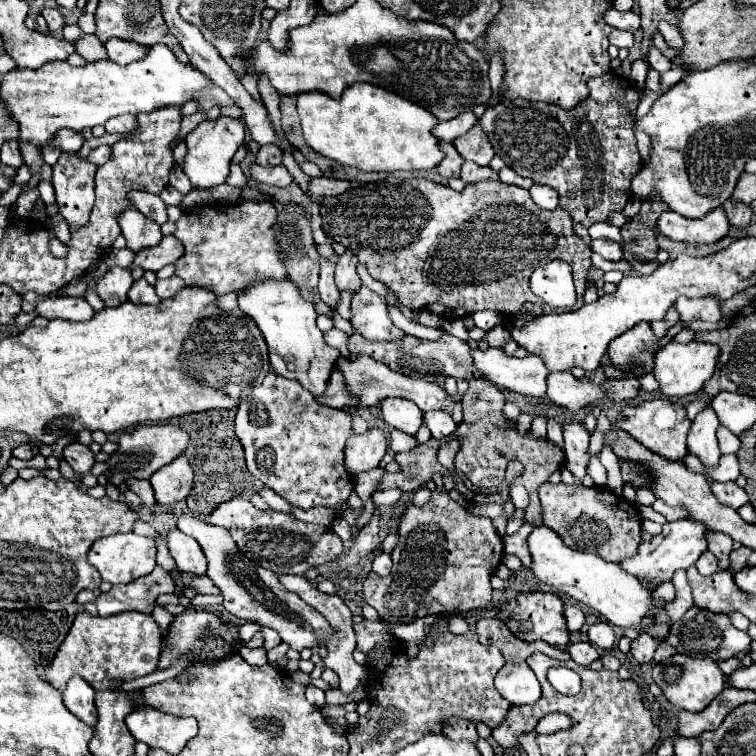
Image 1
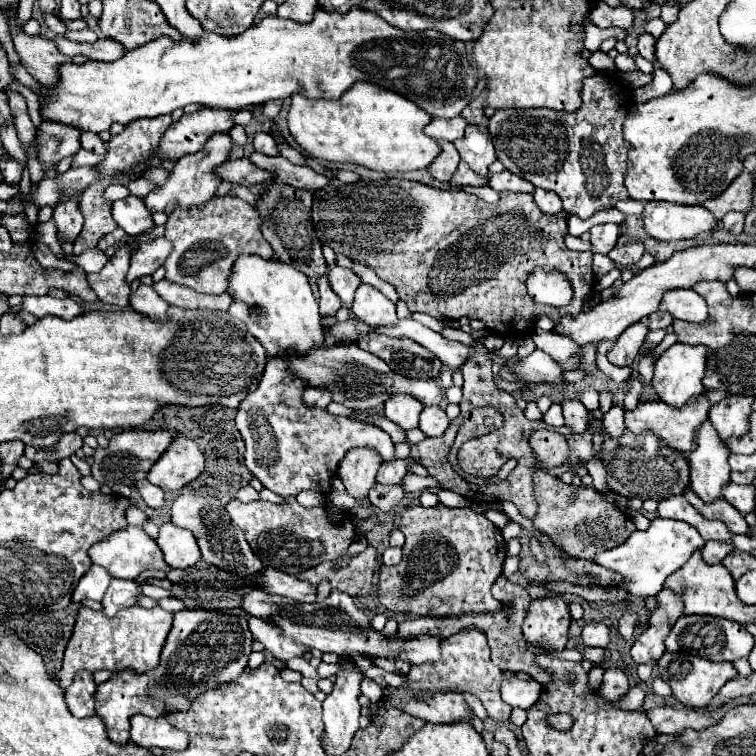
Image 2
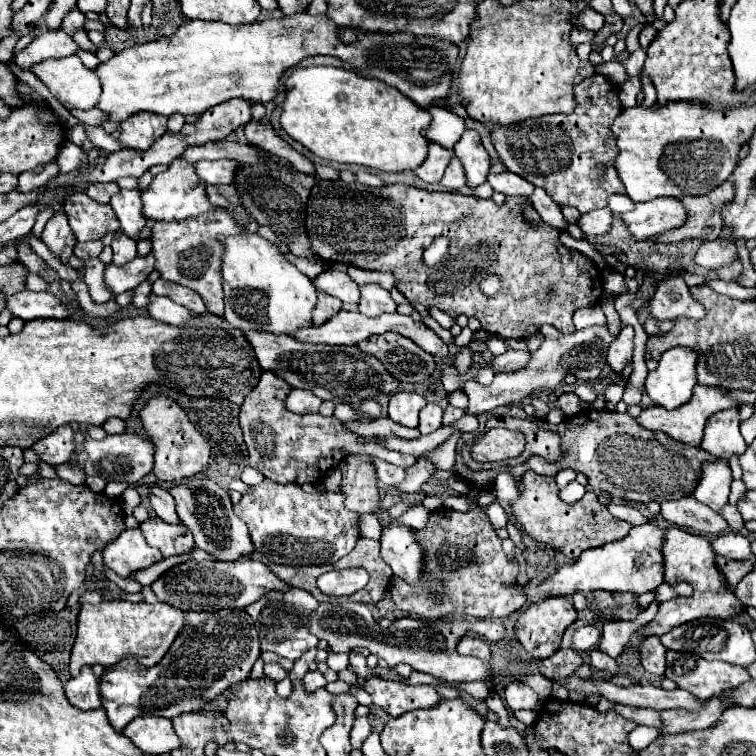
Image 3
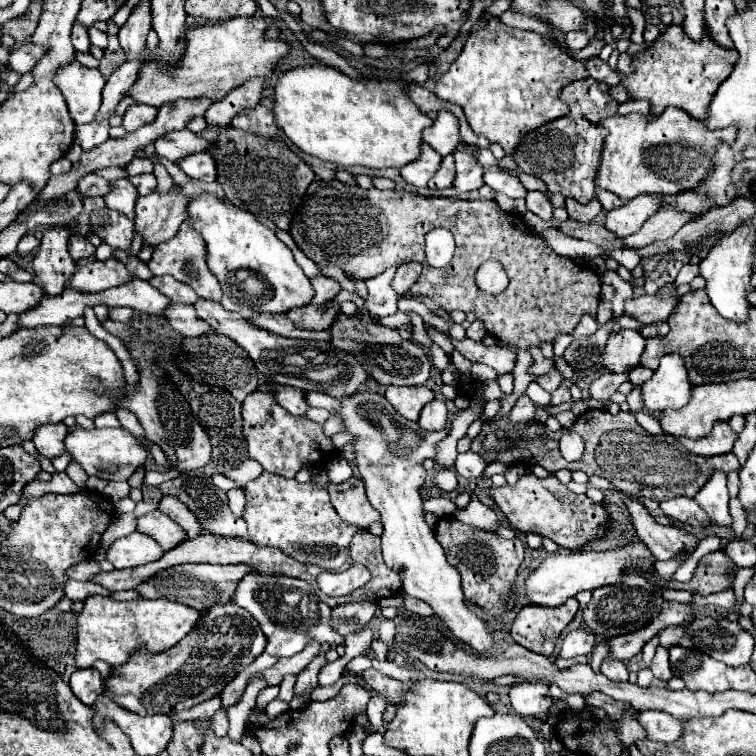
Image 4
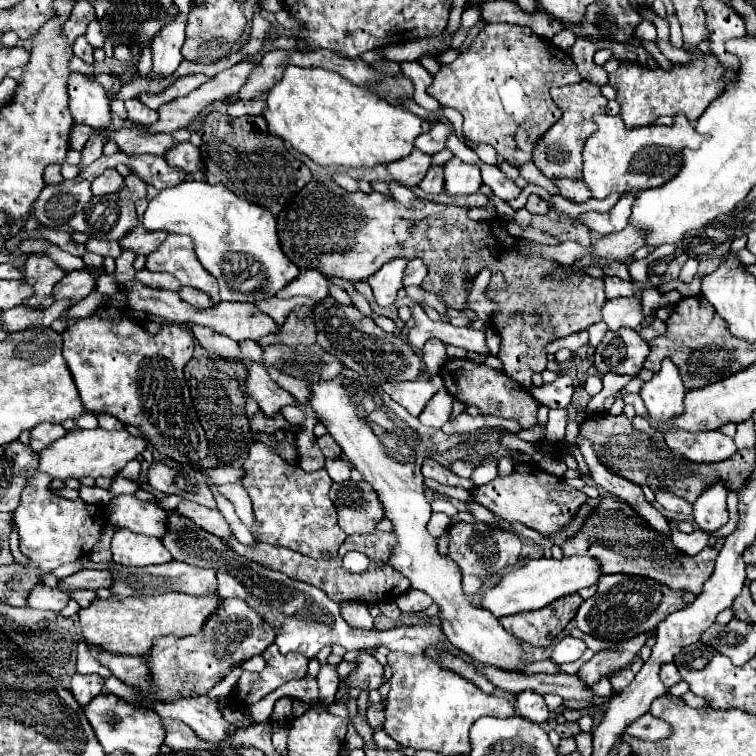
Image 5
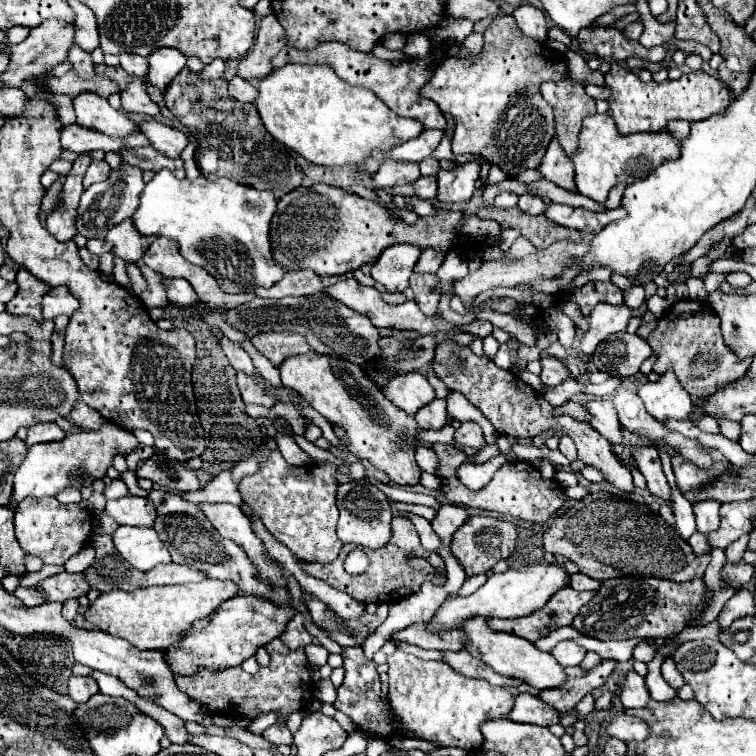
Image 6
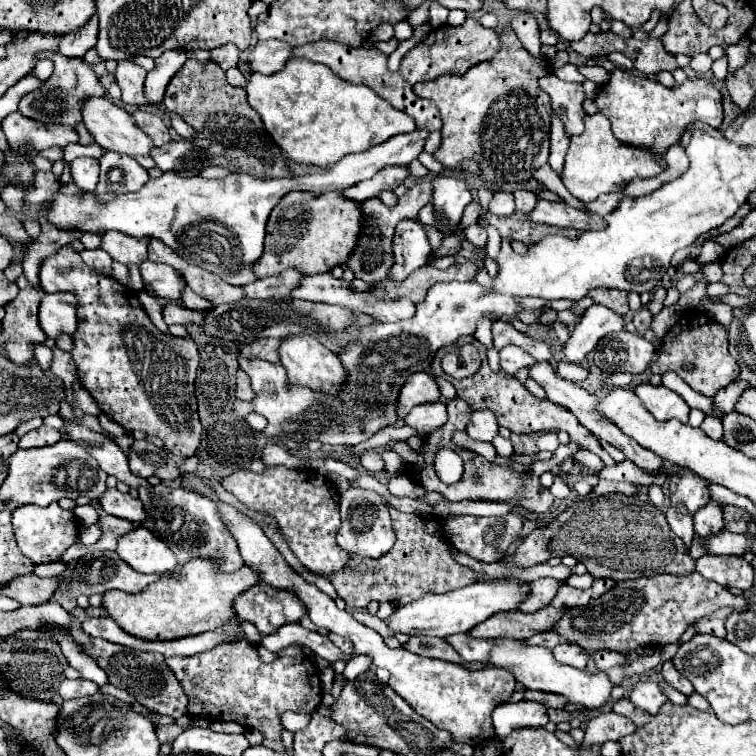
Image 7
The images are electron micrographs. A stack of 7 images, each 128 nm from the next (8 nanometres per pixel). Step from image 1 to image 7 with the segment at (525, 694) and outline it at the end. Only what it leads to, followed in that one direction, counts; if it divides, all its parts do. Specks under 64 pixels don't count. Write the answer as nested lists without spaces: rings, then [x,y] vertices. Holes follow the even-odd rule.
[[[528,700],[508,702],[508,704],[500,704],[492,712],[492,720],[494,720],[496,734],[500,738],[504,738],[504,736],[508,736],[508,732],[512,732],[512,728],[546,726],[548,710],[540,702],[528,702]]]

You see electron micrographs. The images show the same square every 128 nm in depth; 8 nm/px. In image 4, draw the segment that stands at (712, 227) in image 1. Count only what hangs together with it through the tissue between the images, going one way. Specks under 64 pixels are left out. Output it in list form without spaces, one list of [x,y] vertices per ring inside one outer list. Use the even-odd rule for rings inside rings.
[[[636,196],[622,208],[616,208],[606,214],[606,228],[616,236],[626,238],[642,228],[642,224],[654,216],[664,206],[664,200],[658,196]]]

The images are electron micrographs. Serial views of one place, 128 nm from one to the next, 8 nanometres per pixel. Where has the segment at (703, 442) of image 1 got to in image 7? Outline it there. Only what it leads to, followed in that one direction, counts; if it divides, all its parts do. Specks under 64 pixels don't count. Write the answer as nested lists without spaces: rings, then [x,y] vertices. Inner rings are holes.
[[[710,500],[706,506],[702,506],[694,514],[694,530],[700,536],[712,536],[722,530],[724,518],[722,518],[722,506],[716,500]]]

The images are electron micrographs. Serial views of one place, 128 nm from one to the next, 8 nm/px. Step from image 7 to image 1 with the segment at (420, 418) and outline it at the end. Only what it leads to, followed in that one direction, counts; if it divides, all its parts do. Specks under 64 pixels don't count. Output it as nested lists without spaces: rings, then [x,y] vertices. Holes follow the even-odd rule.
[[[432,410],[432,412],[424,412],[424,424],[430,428],[432,436],[442,440],[454,434],[456,430],[456,422],[452,420],[452,416],[444,410]]]

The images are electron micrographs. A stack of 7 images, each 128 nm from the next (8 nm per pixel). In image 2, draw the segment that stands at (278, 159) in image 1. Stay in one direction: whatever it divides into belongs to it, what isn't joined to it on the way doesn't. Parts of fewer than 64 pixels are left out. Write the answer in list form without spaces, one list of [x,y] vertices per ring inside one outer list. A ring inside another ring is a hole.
[[[258,132],[254,136],[254,150],[260,154],[266,154],[266,156],[278,156],[280,154],[274,138],[270,134],[264,134],[264,132]]]

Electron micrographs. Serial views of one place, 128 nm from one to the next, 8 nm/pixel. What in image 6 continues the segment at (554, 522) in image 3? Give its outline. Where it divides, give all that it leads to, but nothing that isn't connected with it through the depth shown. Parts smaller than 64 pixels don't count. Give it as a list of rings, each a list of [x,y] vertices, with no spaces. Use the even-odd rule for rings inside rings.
[[[434,444],[434,452],[440,458],[438,476],[446,484],[440,492],[450,502],[454,502],[458,506],[468,506],[468,508],[478,508],[478,510],[492,510],[492,512],[498,512],[498,514],[510,514],[510,516],[522,518],[526,522],[542,524],[568,500],[568,496],[564,494],[564,488],[554,478],[552,480],[542,478],[540,470],[530,462],[516,462],[516,466],[508,462],[494,474],[494,478],[482,490],[476,490],[476,492],[468,490],[454,476],[456,468],[460,464],[468,462],[468,456],[464,452],[460,452],[460,450],[456,450],[454,446],[444,446],[444,444]]]

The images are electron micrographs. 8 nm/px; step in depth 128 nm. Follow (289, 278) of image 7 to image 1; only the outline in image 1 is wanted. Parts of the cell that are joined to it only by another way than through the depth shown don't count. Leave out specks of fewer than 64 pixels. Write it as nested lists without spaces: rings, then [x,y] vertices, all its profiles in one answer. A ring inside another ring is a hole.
[[[346,250],[338,262],[336,262],[336,284],[340,290],[358,290],[362,286],[358,274],[356,274],[356,264],[358,258],[352,254],[352,250]]]

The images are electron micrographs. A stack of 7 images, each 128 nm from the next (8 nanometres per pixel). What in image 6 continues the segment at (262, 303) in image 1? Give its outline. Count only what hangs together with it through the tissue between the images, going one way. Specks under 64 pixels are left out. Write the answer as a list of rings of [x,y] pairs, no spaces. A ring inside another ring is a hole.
[[[160,170],[144,188],[140,208],[132,216],[144,236],[168,236],[178,240],[180,254],[210,272],[224,292],[244,294],[254,288],[270,288],[286,274],[274,260],[270,246],[270,220],[276,210],[272,192],[248,188],[228,178],[174,178]]]

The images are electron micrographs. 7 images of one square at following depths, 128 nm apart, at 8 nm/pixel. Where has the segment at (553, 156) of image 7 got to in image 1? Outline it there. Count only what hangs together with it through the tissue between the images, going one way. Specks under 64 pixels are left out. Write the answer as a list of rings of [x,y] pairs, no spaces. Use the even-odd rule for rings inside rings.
[[[592,240],[592,252],[598,252],[602,258],[612,262],[622,260],[622,248],[612,240]]]

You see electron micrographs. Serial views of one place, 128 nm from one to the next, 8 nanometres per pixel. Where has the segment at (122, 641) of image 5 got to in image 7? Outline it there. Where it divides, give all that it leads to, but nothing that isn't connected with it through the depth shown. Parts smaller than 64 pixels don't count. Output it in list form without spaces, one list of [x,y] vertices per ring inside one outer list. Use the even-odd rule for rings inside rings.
[[[190,560],[178,570],[180,580],[176,580],[176,576],[162,578],[148,584],[148,588],[138,594],[126,594],[120,590],[106,592],[102,598],[102,608],[126,634],[140,640],[176,640],[216,630],[234,618],[234,598],[258,584],[258,576],[248,566],[234,574],[218,572],[216,566],[218,564],[212,560]]]

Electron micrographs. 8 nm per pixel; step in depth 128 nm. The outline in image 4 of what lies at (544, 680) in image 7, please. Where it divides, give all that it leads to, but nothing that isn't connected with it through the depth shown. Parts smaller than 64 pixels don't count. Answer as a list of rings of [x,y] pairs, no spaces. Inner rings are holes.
[[[356,392],[356,396],[344,398],[342,408],[336,414],[344,418],[346,432],[358,438],[358,442],[354,442],[358,454],[356,468],[366,484],[368,500],[380,512],[384,524],[382,556],[386,566],[400,574],[404,592],[432,606],[432,610],[448,624],[454,638],[478,652],[486,652],[492,646],[494,632],[488,630],[484,620],[468,610],[462,596],[460,574],[448,564],[432,528],[424,522],[422,498],[418,494],[426,478],[422,460],[434,458],[434,446],[445,438],[446,430],[424,432],[418,422],[398,416],[388,400],[374,392]]]

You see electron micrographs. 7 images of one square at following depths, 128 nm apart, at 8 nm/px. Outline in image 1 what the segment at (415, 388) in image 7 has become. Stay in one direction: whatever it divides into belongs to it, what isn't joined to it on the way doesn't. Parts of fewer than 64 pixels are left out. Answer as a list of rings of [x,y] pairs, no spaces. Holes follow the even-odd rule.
[[[386,398],[380,405],[384,422],[388,426],[402,430],[410,436],[414,436],[422,426],[422,410],[416,408],[416,404],[412,404],[410,400]],[[416,416],[420,416],[420,420],[416,420]]]

